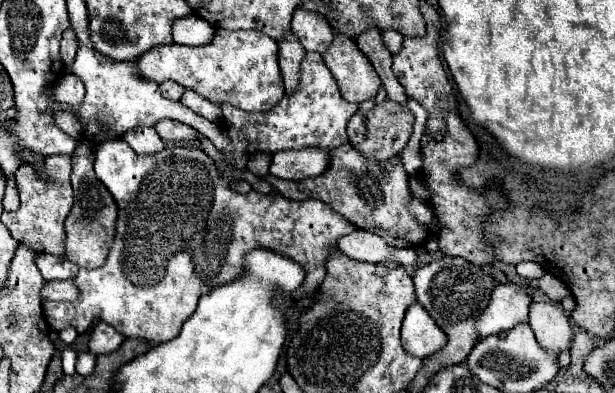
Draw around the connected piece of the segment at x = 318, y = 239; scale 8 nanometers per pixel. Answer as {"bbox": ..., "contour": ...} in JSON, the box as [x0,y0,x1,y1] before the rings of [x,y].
{"bbox":[44,138,356,346],"contour":[[[116,138],[96,146],[94,170],[118,204],[116,238],[104,266],[94,270],[80,268],[78,276],[74,278],[76,286],[80,288],[80,300],[74,304],[74,308],[58,302],[56,318],[56,302],[44,304],[44,314],[54,330],[58,322],[60,326],[74,326],[81,334],[91,329],[95,318],[102,318],[102,322],[116,328],[124,338],[140,338],[152,346],[168,342],[180,334],[184,320],[196,310],[202,294],[240,278],[244,272],[244,254],[254,248],[268,248],[304,268],[304,284],[298,290],[294,290],[290,296],[278,292],[272,298],[272,304],[276,306],[290,306],[294,300],[320,288],[326,276],[324,264],[328,256],[338,250],[336,240],[356,230],[356,226],[344,220],[340,214],[330,212],[332,208],[326,204],[306,204],[254,190],[248,194],[236,194],[230,190],[232,182],[220,176],[214,162],[200,148],[192,146],[168,144],[164,152],[156,156],[140,156],[128,148],[122,138]]]}

